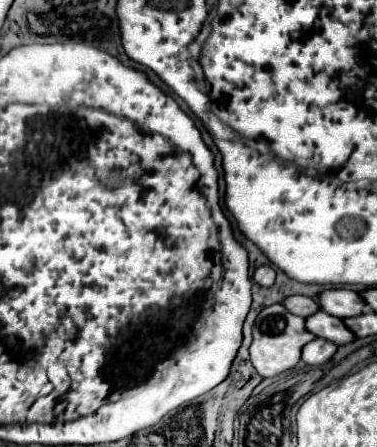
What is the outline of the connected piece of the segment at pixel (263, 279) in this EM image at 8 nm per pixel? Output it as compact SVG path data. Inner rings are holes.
M258 267L252 275L252 279L260 285L260 287L272 287L274 285L274 277L276 273L270 267Z

